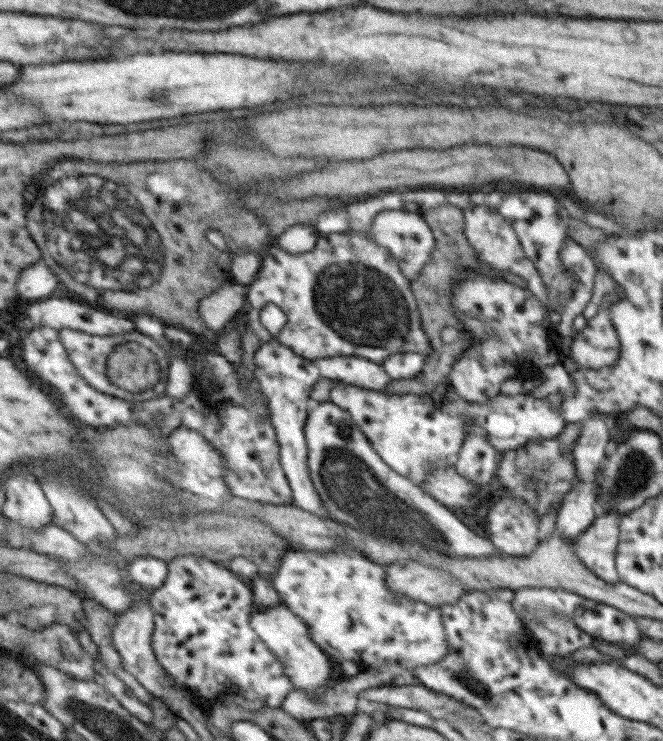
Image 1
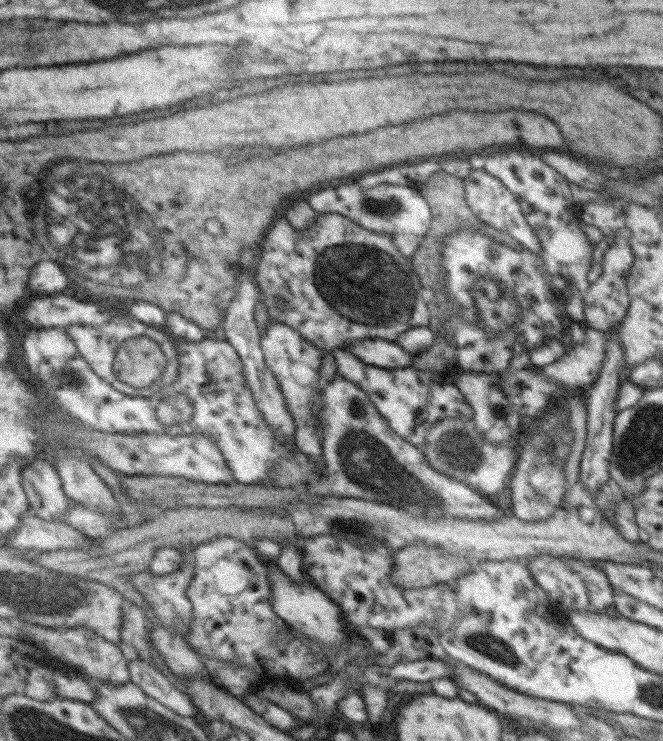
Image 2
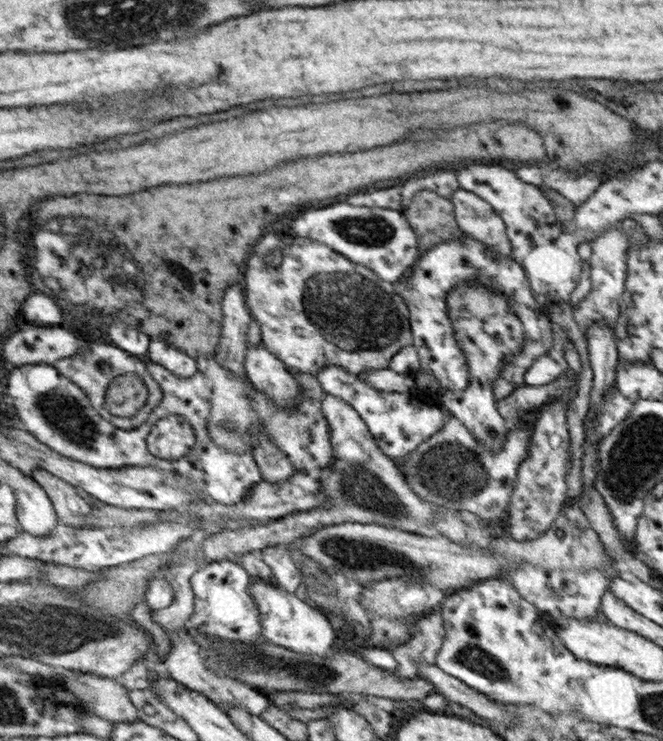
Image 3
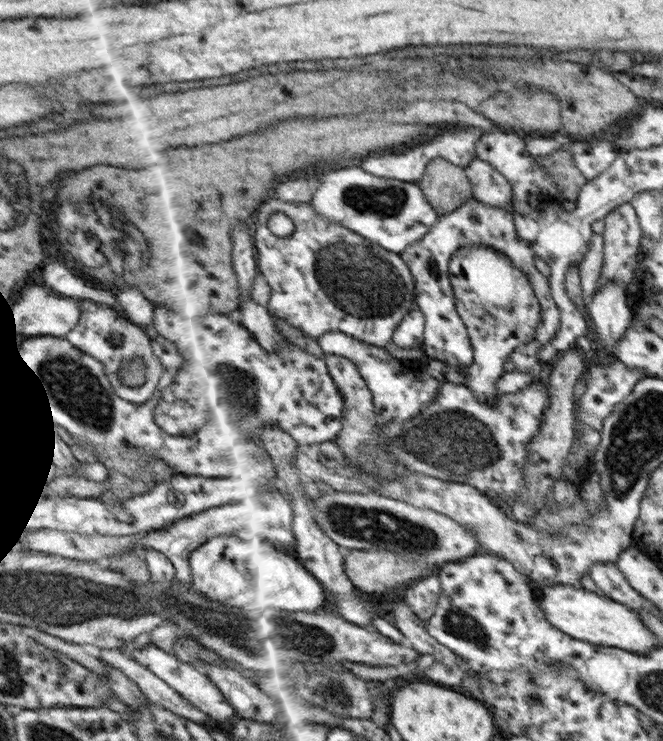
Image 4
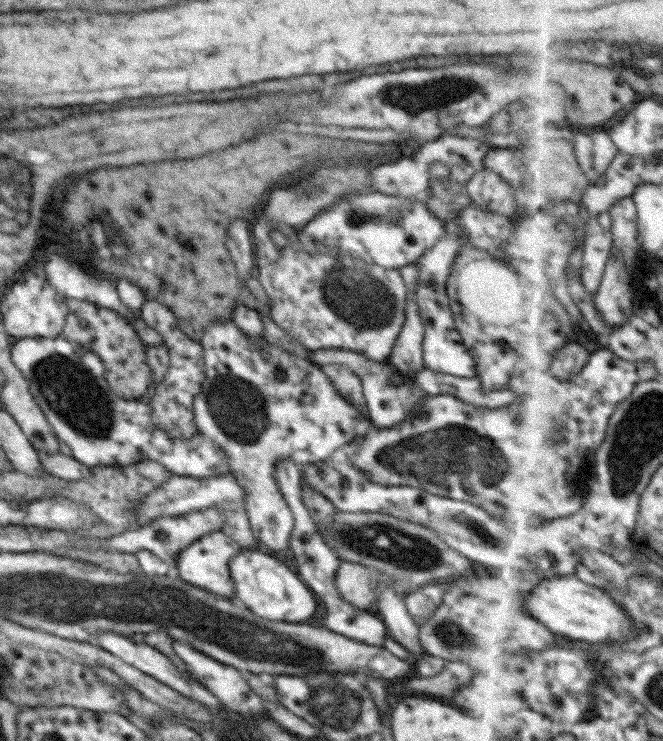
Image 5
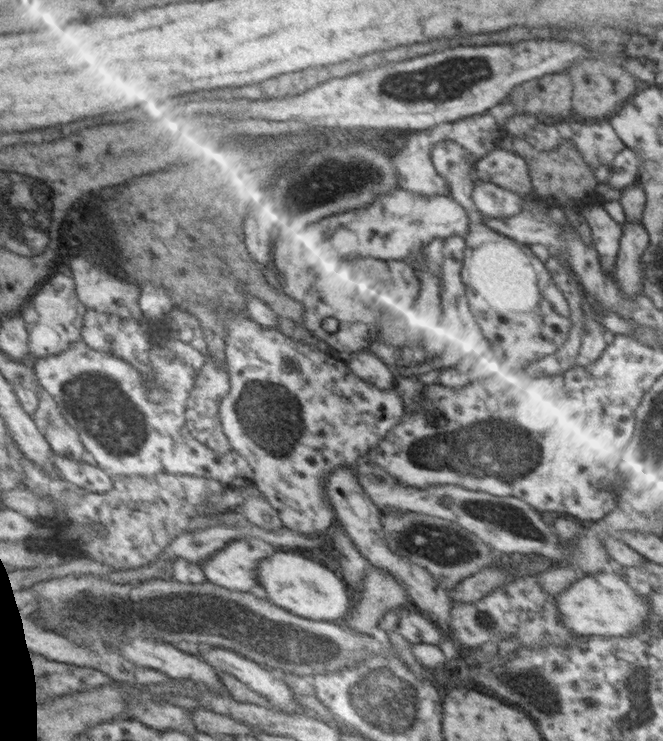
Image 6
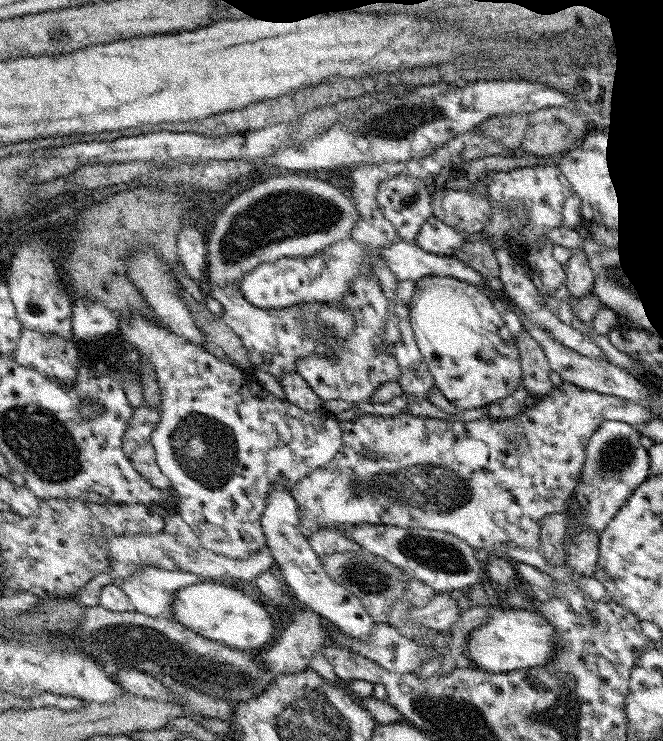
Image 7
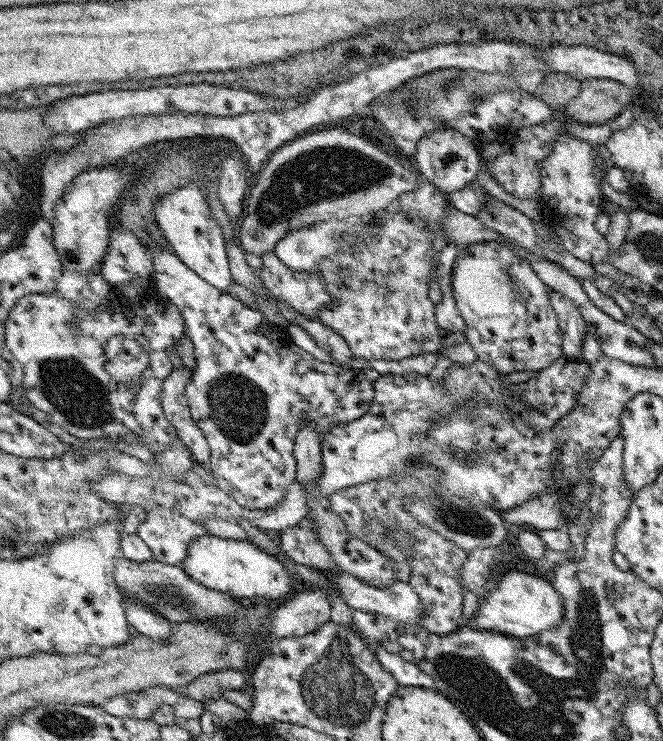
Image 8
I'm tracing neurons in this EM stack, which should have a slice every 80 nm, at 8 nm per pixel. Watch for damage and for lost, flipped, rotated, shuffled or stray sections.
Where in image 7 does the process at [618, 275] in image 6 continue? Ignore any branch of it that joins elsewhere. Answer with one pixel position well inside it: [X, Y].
[581, 279]

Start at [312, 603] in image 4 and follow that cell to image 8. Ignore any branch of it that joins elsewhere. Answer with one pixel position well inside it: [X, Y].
[239, 568]

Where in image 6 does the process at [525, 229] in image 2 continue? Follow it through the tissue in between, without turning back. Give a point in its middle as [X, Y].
[503, 168]

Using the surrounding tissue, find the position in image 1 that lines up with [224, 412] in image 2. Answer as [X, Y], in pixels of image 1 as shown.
[209, 423]

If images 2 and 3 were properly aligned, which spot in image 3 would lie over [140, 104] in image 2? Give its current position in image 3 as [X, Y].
[122, 137]

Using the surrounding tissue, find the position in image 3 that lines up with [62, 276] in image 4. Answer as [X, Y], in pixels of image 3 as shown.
[48, 304]

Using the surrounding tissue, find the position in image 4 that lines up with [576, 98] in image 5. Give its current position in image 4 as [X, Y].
[574, 99]

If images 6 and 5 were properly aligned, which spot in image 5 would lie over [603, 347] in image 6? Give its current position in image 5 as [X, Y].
[584, 353]

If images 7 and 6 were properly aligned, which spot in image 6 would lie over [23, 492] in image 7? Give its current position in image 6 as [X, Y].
[88, 464]

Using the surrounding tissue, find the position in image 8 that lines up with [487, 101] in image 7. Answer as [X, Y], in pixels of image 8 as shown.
[534, 68]

